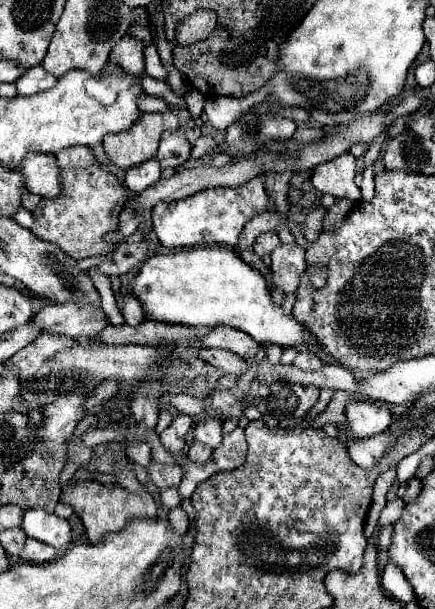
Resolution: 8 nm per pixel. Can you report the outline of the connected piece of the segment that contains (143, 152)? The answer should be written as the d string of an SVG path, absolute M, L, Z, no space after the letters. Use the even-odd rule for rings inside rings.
M165 110L159 114L143 114L131 130L125 134L109 134L103 138L103 146L107 158L127 170L137 166L149 158L155 158L159 138L167 130L177 130L179 120L173 110Z

